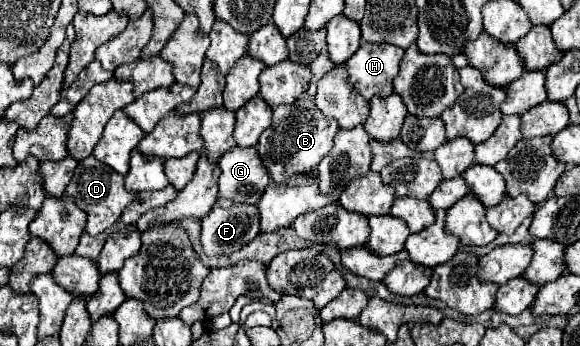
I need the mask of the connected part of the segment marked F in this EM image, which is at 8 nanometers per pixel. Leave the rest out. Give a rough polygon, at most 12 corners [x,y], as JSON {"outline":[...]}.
{"outline":[[216,200],[202,218],[206,256],[228,256],[260,234],[258,208]]}

